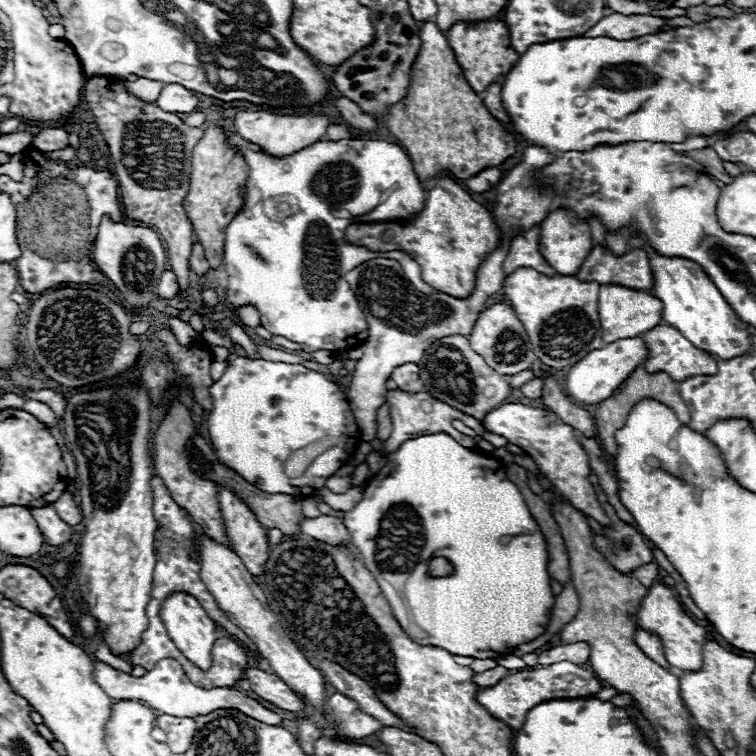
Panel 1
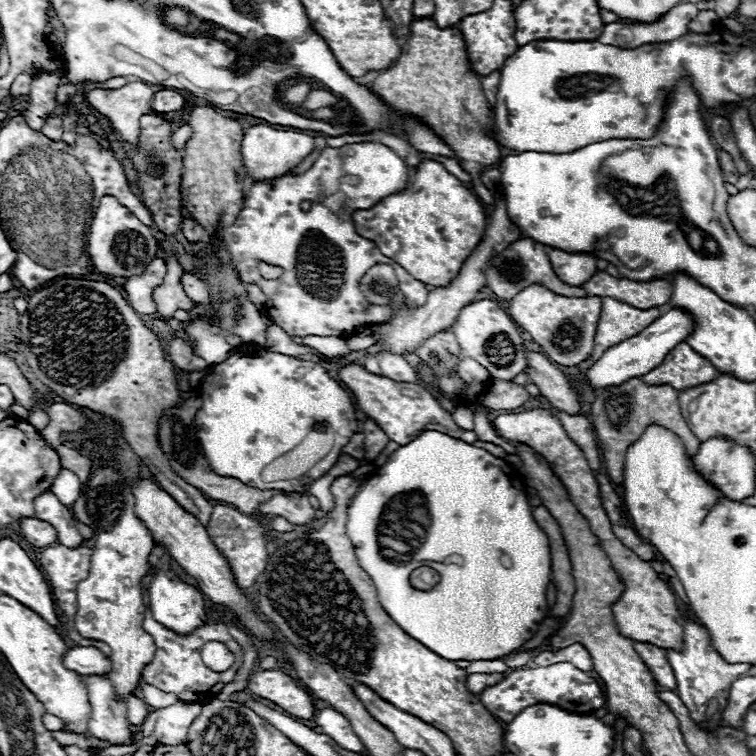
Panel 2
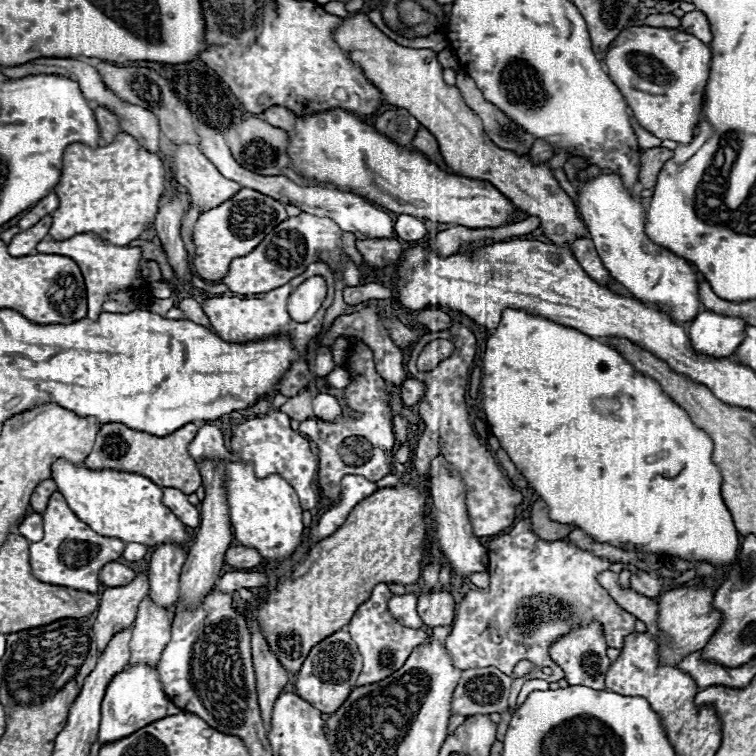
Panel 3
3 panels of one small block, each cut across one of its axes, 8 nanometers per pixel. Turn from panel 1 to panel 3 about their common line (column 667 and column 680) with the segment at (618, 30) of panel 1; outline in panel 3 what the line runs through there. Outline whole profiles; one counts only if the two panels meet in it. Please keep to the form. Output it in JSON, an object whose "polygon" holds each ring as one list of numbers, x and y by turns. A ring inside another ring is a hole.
{"polygon":[[698,10,686,12,680,20,682,20,680,28,682,28,684,32,688,32,688,34,700,38,704,44,710,44,710,40,712,40,710,24,708,24,708,20,706,20,706,16,704,16,702,12,698,12]]}

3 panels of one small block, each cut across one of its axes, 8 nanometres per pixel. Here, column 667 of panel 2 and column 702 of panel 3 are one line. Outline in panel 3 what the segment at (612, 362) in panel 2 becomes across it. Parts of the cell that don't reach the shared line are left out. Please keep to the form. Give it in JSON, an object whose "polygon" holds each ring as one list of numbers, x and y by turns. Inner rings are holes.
{"polygon":[[706,310,692,320,688,336,698,354,728,358,744,340,744,328,746,322,742,318,730,318]]}

